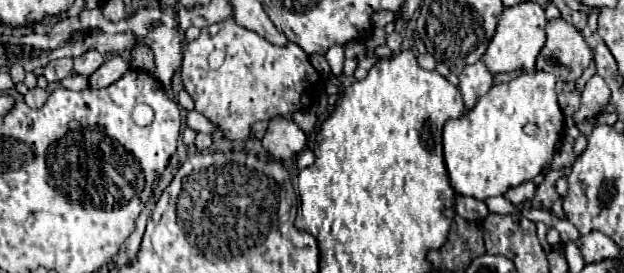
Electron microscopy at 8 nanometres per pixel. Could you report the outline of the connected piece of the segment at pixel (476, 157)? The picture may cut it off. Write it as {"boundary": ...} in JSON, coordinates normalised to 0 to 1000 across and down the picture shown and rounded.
{"boundary":[[[859,260],[853,275],[830,275],[804,311],[792,311],[760,399],[712,458],[712,597],[724,685],[737,714],[776,736],[792,714],[808,714],[814,692],[830,685],[840,663],[853,663],[885,590],[904,495],[904,451],[905,425],[891,348],[891,282],[885,267]]]}

